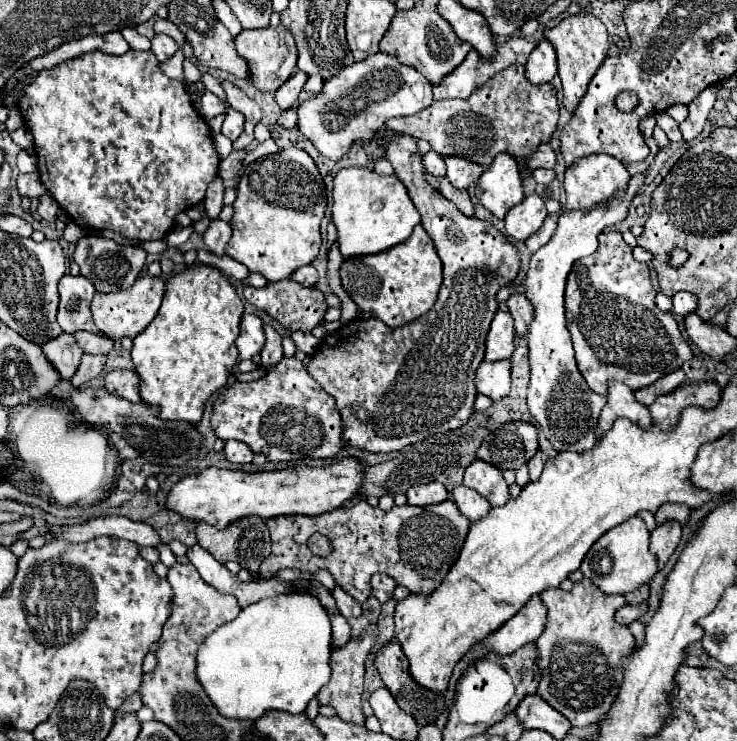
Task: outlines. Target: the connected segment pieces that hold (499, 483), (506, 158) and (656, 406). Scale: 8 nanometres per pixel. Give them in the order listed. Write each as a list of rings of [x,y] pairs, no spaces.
[[[475,459],[467,469],[463,477],[463,485],[469,489],[475,489],[481,497],[485,497],[491,507],[505,505],[509,501],[507,483],[497,467],[491,467],[491,463],[485,463],[481,459]]]
[[[497,155],[475,185],[475,197],[497,219],[505,219],[507,211],[525,197],[519,167],[511,155]]]
[[[695,381],[679,385],[661,399],[655,399],[649,411],[659,427],[669,429],[677,423],[679,413],[685,407],[699,405],[705,409],[713,409],[719,403],[719,399],[721,399],[721,387],[715,381]]]

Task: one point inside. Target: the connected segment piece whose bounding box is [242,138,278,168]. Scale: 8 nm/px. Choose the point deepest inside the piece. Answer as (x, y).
(268, 147)

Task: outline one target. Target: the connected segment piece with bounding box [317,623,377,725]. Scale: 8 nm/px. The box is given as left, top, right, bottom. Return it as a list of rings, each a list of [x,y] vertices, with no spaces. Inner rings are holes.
[[[371,623],[369,629],[365,629],[365,633],[361,635],[359,641],[349,641],[345,647],[333,649],[331,651],[331,679],[329,683],[317,693],[317,701],[321,705],[331,705],[337,711],[337,717],[341,717],[343,721],[349,723],[361,723],[365,725],[365,717],[361,713],[361,691],[363,691],[363,673],[365,673],[365,659],[375,643],[375,635],[377,635],[377,625]]]

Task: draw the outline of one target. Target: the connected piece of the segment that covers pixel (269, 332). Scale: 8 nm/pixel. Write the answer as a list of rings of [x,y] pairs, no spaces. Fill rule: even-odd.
[[[265,325],[265,345],[261,351],[261,365],[265,369],[271,369],[275,363],[283,359],[283,347],[281,347],[281,335],[271,327]]]

